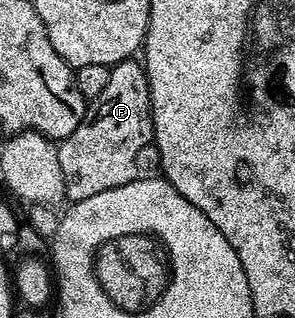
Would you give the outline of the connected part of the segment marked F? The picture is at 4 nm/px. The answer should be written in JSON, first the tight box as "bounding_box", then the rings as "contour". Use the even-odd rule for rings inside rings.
{"bounding_box":[58,59,152,203],"contour":[[[135,59],[118,61],[111,66],[105,91],[89,102],[87,114],[81,119],[77,131],[58,142],[61,175],[65,175],[66,200],[74,203],[89,199],[89,195],[97,195],[100,191],[109,191],[135,180],[140,172],[139,156],[152,141],[151,92],[147,86],[147,70]]]}

